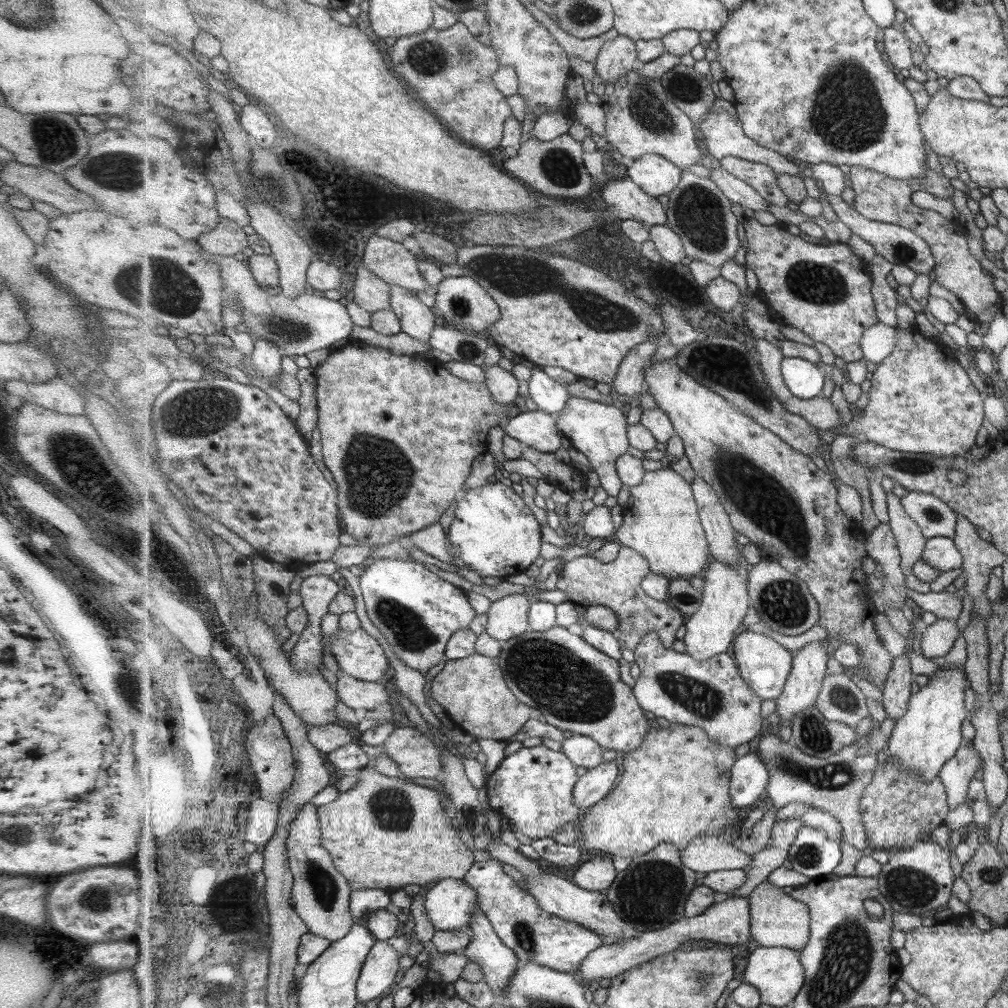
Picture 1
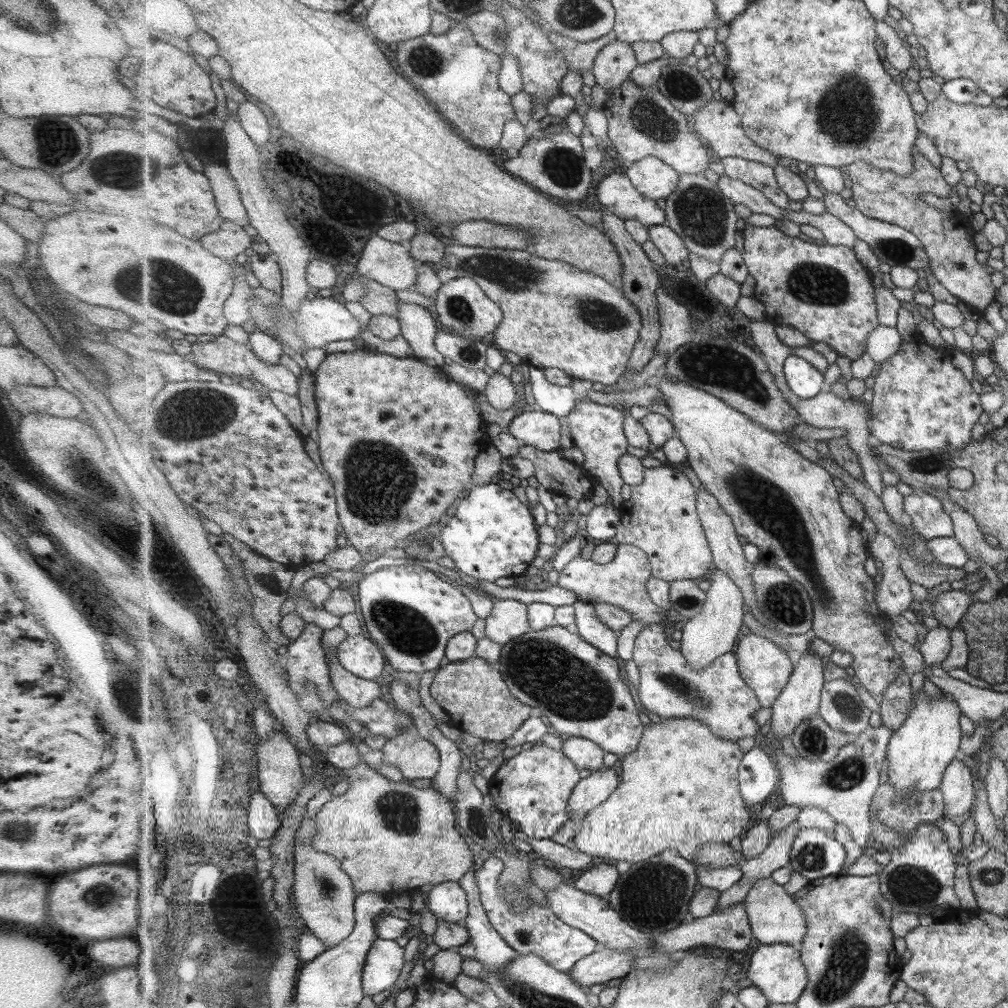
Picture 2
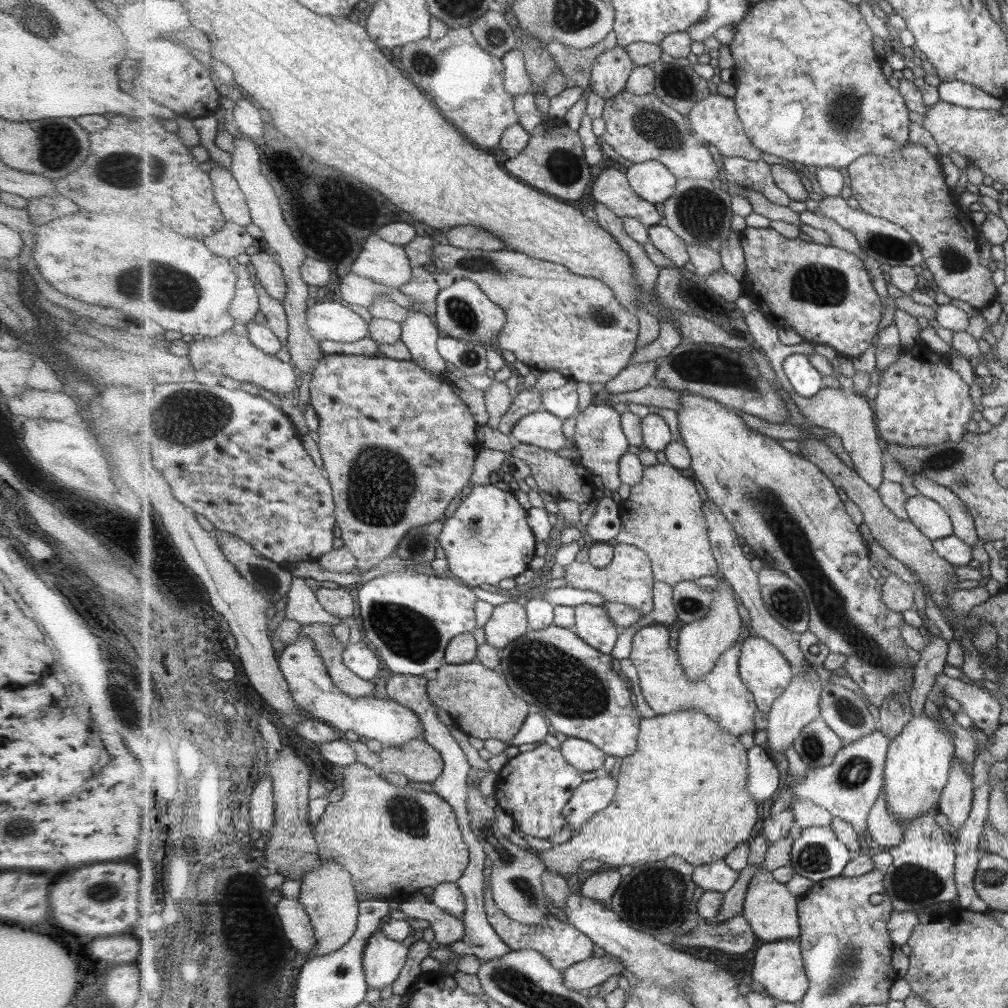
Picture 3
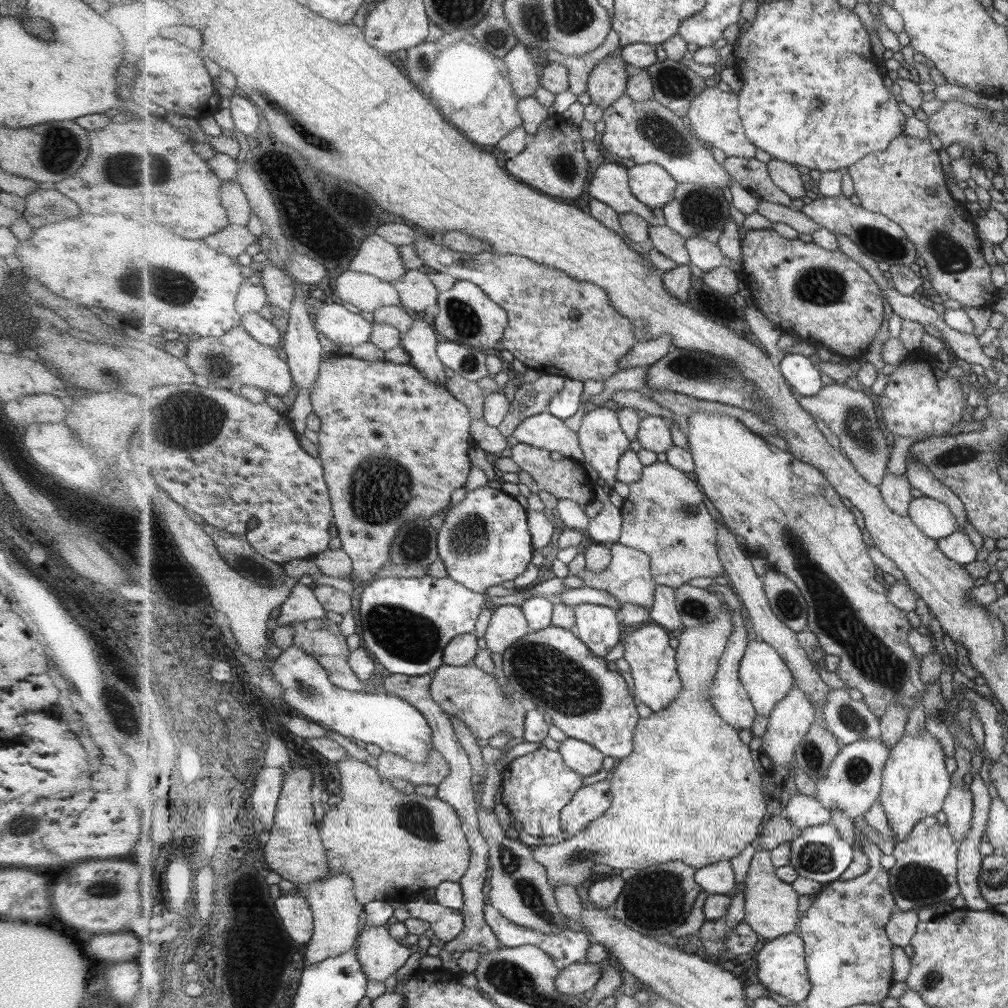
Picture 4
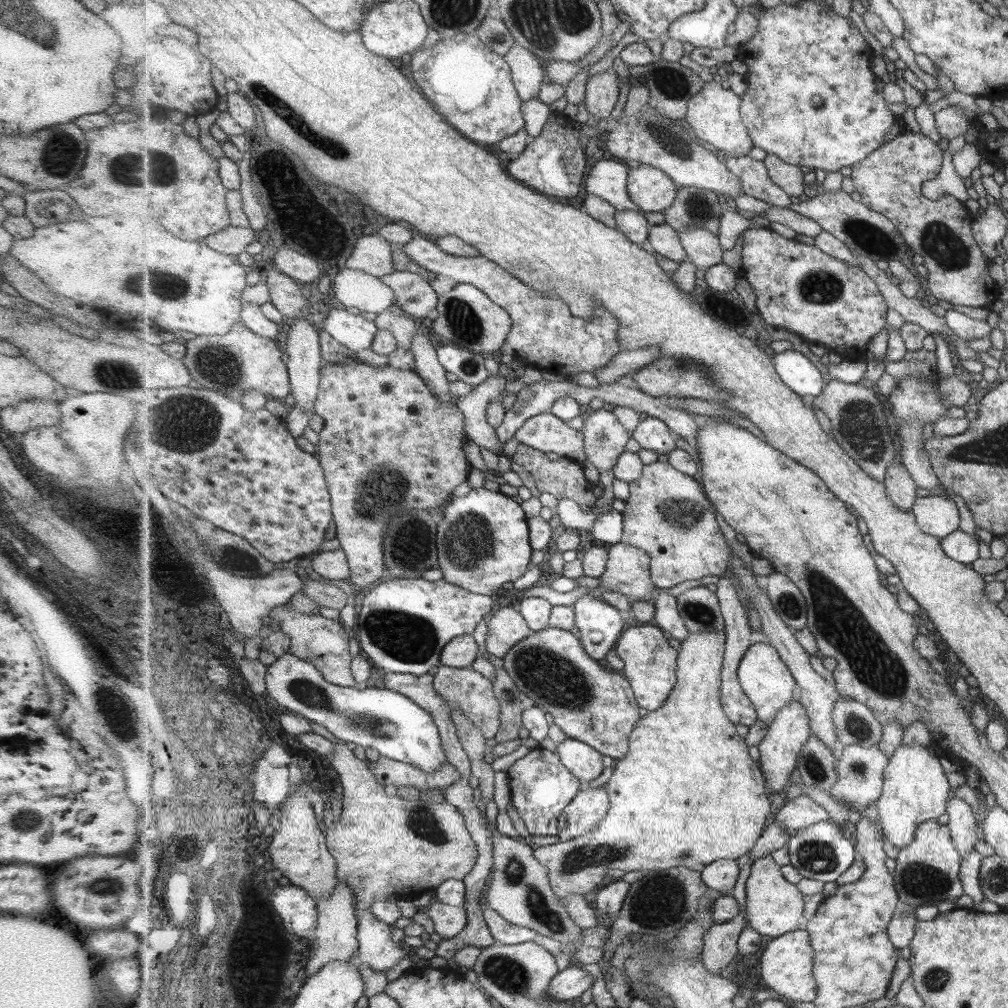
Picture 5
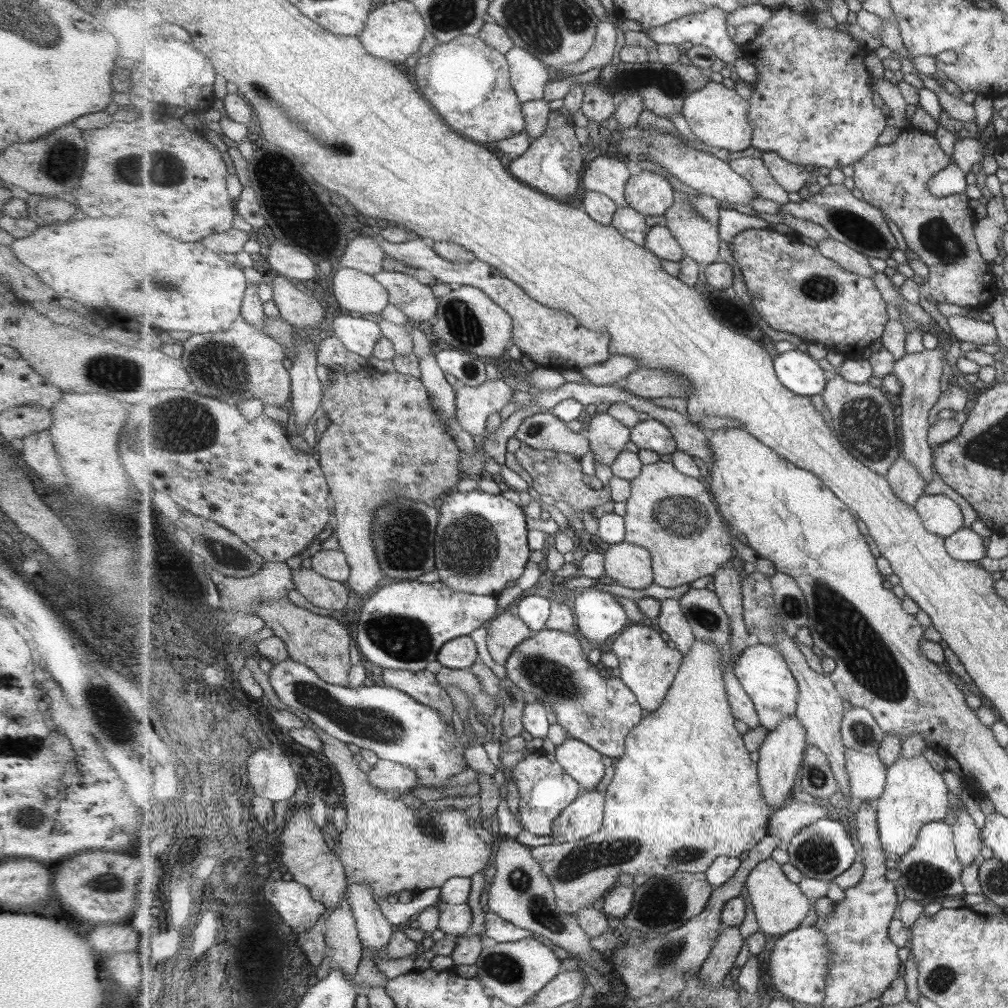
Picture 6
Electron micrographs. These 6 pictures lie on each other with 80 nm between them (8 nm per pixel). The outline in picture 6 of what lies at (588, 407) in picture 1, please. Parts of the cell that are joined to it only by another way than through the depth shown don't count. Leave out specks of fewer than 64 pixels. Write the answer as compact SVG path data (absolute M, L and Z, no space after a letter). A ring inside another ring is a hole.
M609 413L593 416L589 423L588 439L595 462L613 466L617 457L631 442L632 430Z

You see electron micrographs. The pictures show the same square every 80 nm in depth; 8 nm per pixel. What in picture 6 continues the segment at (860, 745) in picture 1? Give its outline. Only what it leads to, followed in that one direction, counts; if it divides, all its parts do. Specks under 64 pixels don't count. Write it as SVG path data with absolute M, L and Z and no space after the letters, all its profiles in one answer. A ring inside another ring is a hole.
M848 749L848 771L852 780L852 795L857 803L875 802L883 793L888 767L879 754Z

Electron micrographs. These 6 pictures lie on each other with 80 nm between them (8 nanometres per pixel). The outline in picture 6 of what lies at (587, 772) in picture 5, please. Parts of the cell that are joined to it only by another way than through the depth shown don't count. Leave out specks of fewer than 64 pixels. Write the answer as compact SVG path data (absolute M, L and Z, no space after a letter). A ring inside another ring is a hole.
M568 736L554 753L565 772L577 779L586 791L595 791L605 778L603 756L586 742Z

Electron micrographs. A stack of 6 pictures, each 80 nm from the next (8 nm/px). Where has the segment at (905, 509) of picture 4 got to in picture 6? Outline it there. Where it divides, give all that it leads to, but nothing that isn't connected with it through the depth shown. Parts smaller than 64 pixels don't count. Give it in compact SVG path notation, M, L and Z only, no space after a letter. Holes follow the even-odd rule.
M903 456L896 460L886 478L897 498L913 507L924 496L925 488L927 488L927 480L921 474L917 474L911 462Z

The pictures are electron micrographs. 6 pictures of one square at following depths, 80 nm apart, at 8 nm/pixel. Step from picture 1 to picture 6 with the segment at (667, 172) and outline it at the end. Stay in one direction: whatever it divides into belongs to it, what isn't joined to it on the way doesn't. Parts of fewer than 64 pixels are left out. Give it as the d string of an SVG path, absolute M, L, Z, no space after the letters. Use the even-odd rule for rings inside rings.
M645 170L629 180L626 199L629 207L645 216L663 216L675 204L676 190L661 174Z

